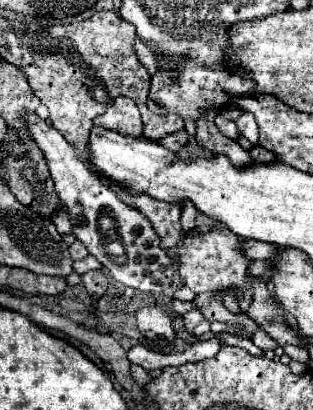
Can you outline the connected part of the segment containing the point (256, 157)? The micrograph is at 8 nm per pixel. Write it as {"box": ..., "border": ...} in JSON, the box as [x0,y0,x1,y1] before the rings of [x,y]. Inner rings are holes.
{"box":[249,145,275,163],"border":[[[256,145],[249,151],[251,157],[254,161],[258,163],[268,163],[275,160],[275,156],[270,152],[266,151],[264,148]]]}

